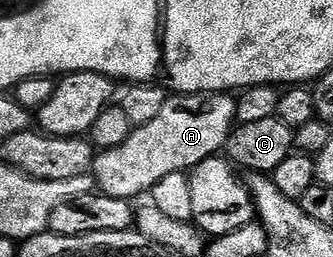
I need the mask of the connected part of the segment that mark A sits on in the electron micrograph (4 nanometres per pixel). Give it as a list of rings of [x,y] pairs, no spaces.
[[[232,93],[166,97],[155,120],[136,127],[119,148],[102,150],[94,157],[92,177],[100,193],[137,200],[140,194],[148,195],[163,176],[184,174],[203,164],[203,160],[218,157],[236,122],[237,103]]]

